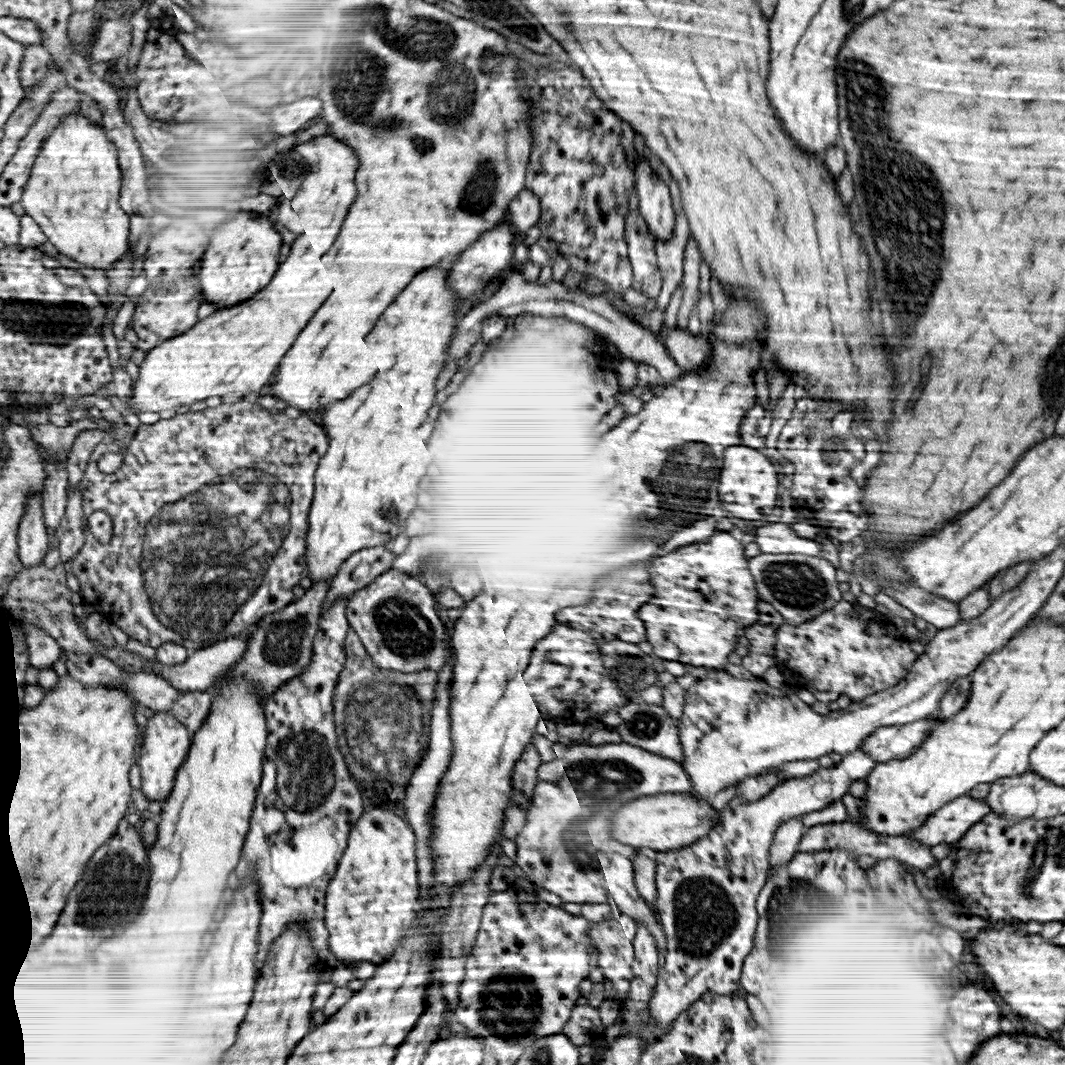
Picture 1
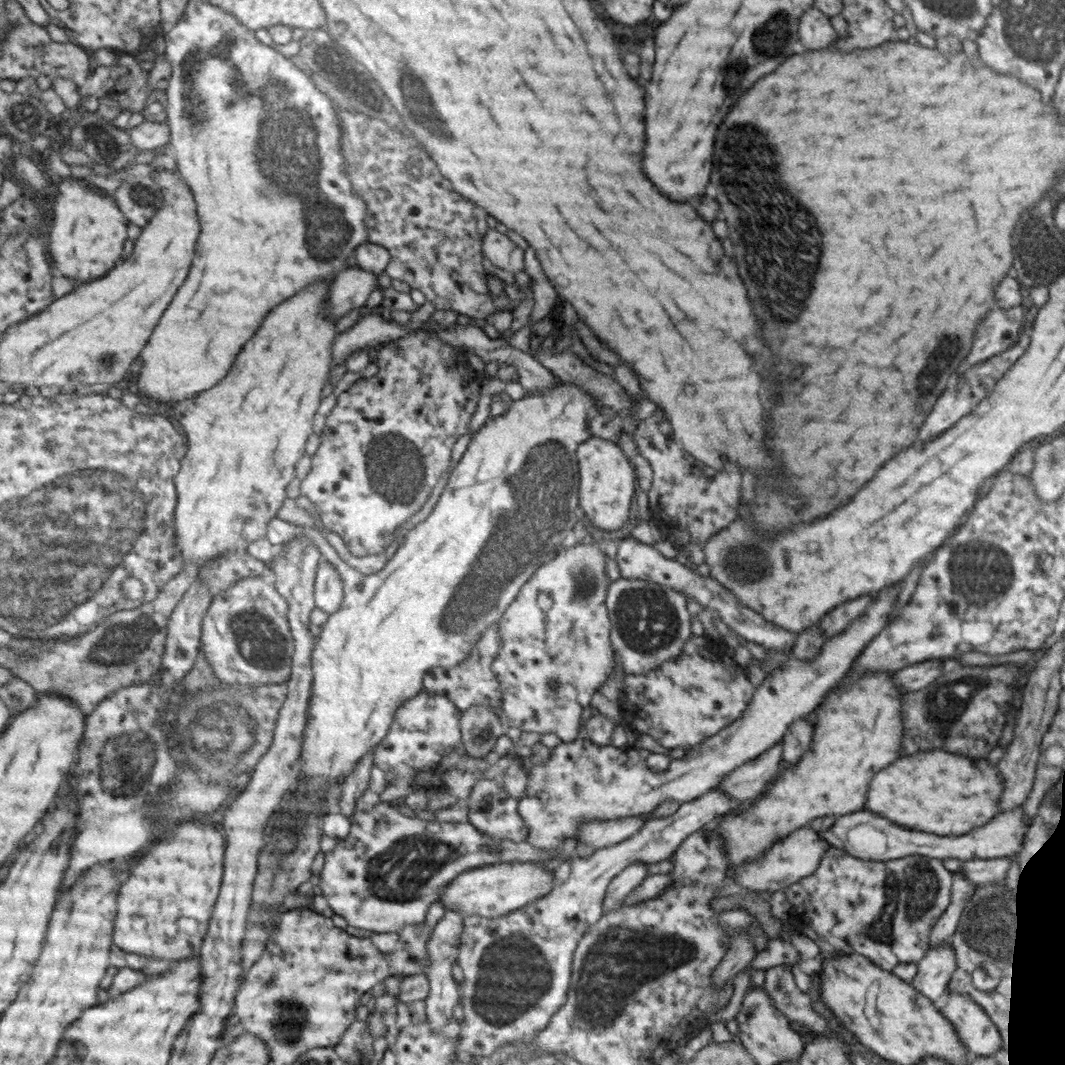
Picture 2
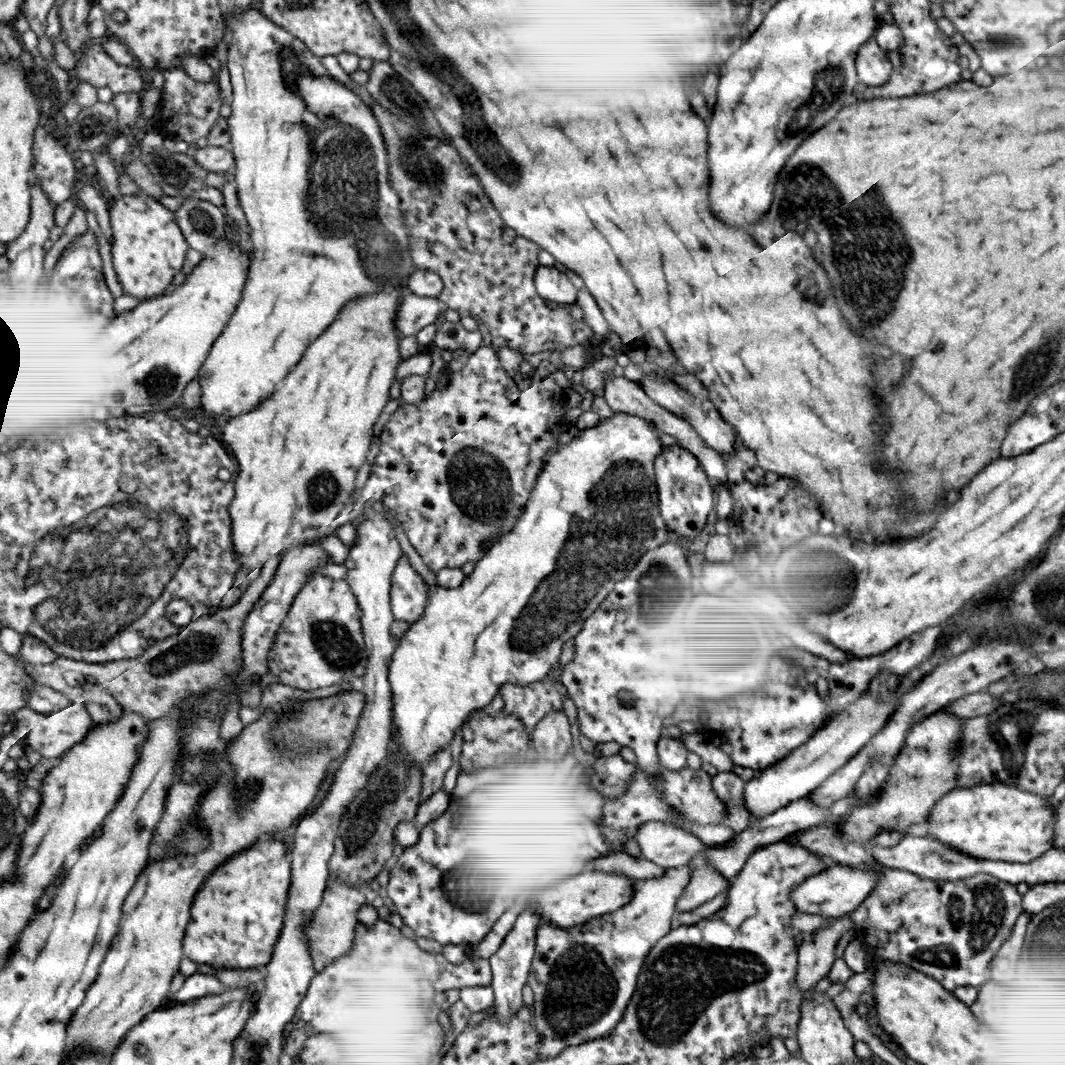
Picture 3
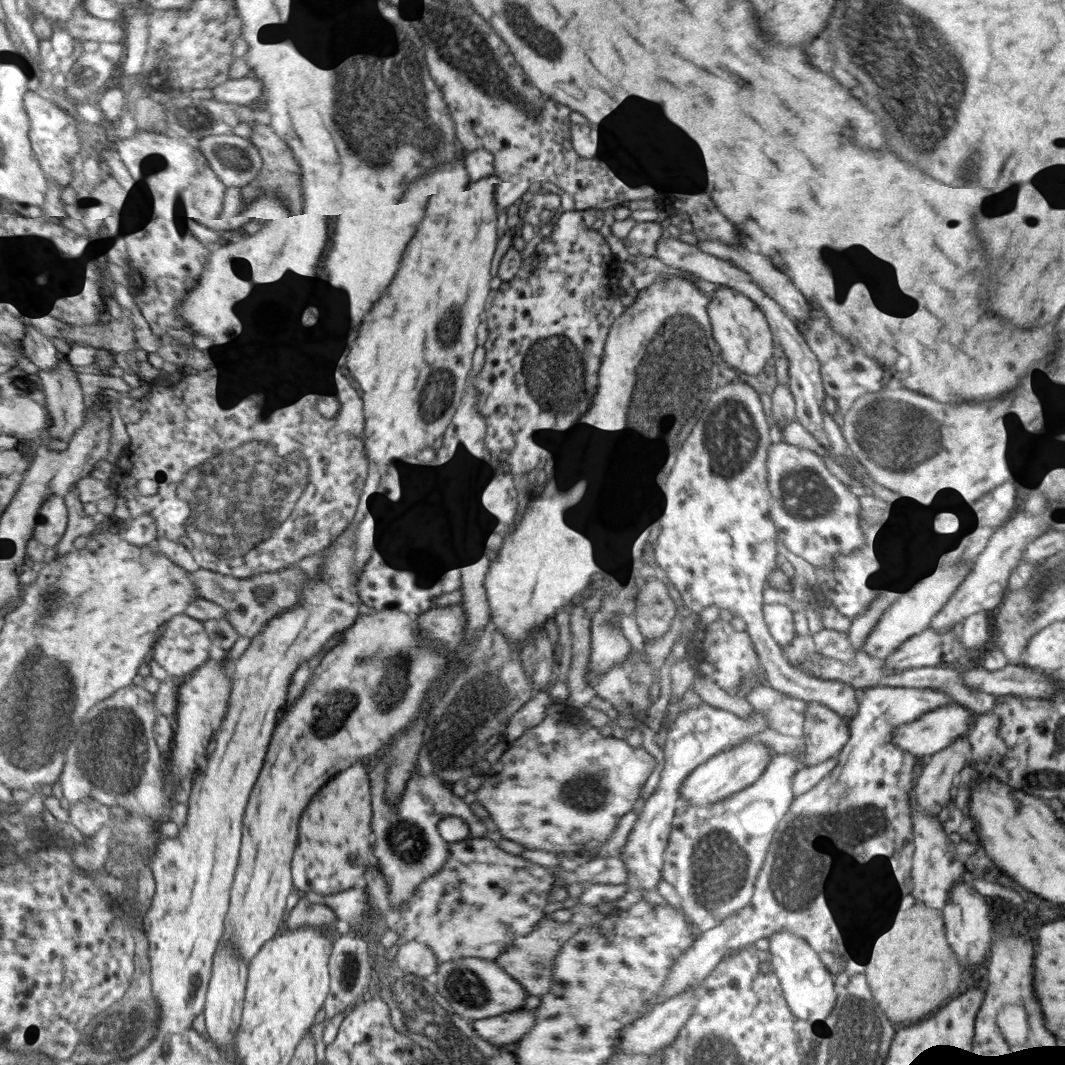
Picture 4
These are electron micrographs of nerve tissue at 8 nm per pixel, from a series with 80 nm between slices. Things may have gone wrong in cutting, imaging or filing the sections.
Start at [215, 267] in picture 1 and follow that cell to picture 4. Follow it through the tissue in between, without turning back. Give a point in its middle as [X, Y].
[176, 179]

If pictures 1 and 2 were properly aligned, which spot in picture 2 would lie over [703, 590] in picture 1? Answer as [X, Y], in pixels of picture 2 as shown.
[556, 632]

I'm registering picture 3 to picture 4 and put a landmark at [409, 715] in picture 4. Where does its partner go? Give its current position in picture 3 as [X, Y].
[322, 799]

